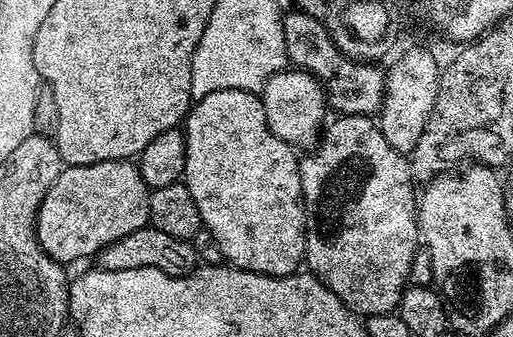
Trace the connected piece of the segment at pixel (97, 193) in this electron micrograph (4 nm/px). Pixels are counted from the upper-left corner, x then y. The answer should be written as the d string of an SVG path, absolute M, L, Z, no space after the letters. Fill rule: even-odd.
M134 160L94 161L92 165L69 165L49 187L35 216L35 234L41 247L55 261L94 258L117 239L148 228L151 190Z

